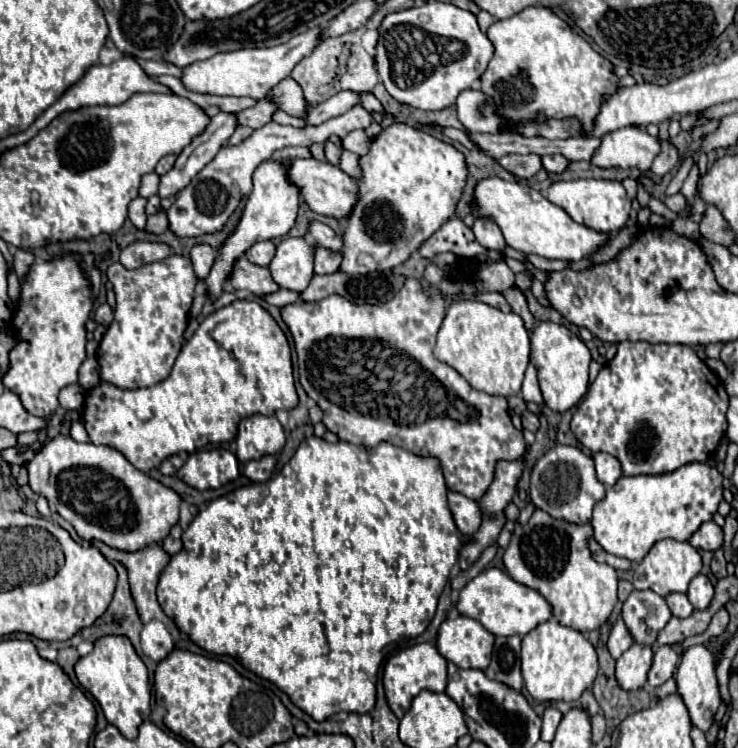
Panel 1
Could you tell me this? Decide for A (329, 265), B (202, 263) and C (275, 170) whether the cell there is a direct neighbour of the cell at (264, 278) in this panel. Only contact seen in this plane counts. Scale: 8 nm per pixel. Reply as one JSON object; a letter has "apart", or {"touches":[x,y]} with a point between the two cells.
{"A":"apart","B":"apart","C":{"touches":[232,268]}}

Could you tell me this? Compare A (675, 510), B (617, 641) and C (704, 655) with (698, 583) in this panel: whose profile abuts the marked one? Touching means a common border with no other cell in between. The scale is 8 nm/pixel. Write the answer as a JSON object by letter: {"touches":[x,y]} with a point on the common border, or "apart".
{"A":"apart","B":"apart","C":"apart"}

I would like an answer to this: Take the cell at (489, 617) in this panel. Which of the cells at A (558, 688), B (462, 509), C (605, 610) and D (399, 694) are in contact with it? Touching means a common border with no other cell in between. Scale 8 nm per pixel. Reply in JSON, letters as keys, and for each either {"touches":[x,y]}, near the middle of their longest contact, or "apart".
{"A":{"touches":[536,626]},"B":"apart","C":{"touches":[532,589]},"D":"apart"}

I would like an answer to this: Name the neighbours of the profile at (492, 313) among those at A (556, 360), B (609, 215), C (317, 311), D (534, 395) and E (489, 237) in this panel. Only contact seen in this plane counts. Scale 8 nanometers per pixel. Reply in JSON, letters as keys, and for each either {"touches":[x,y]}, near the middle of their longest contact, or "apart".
{"A":{"touches":[529,347]},"B":"apart","C":{"touches":[453,367]},"D":{"touches":[523,378]},"E":"apart"}

